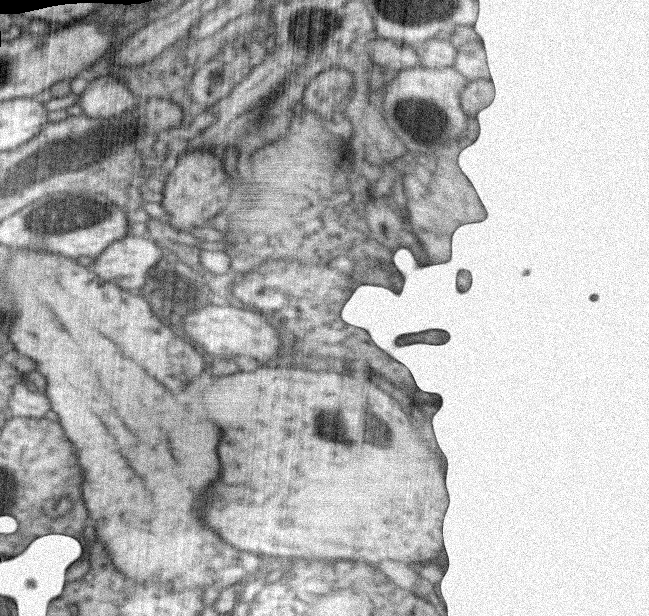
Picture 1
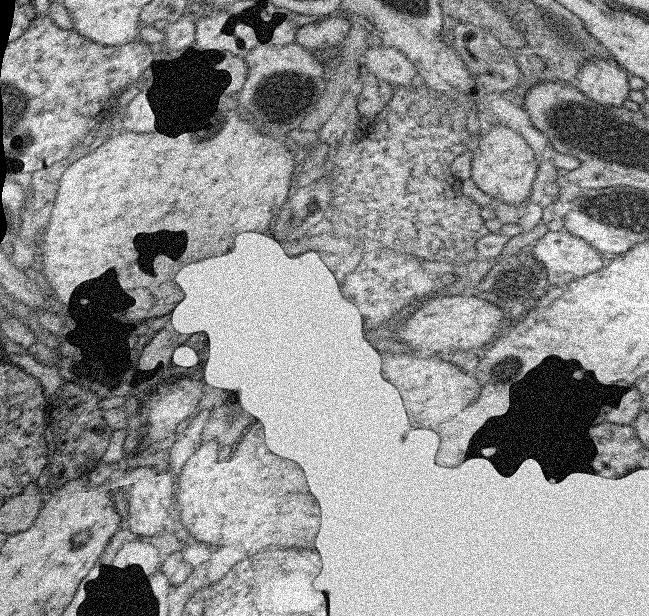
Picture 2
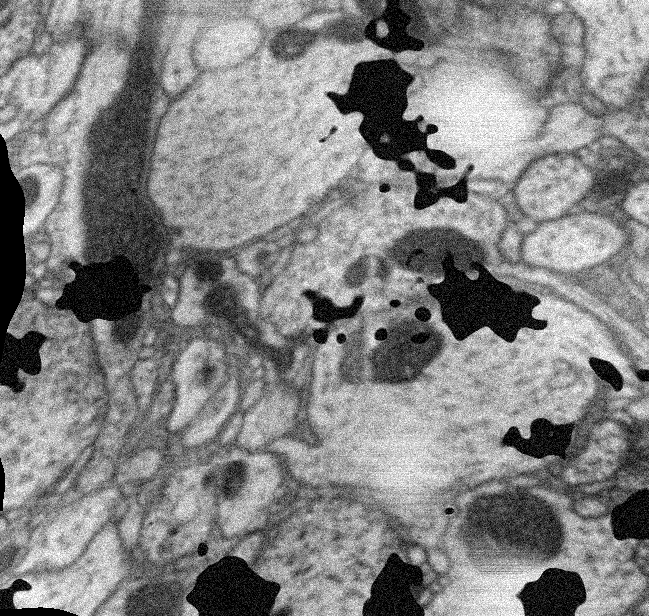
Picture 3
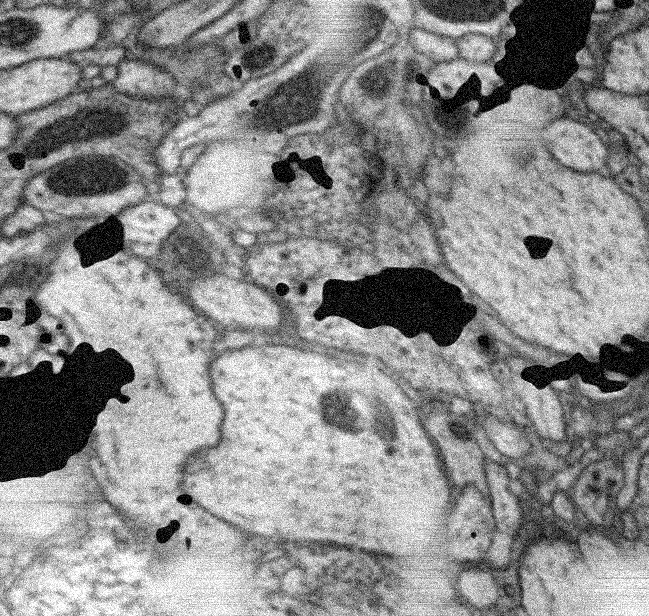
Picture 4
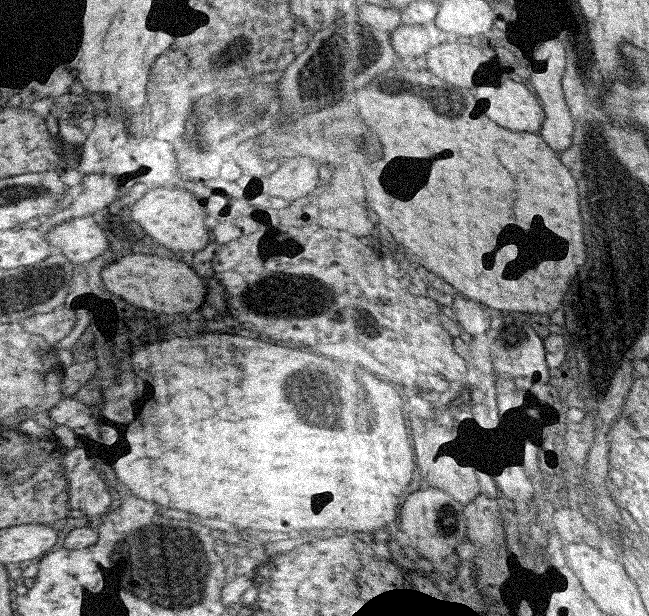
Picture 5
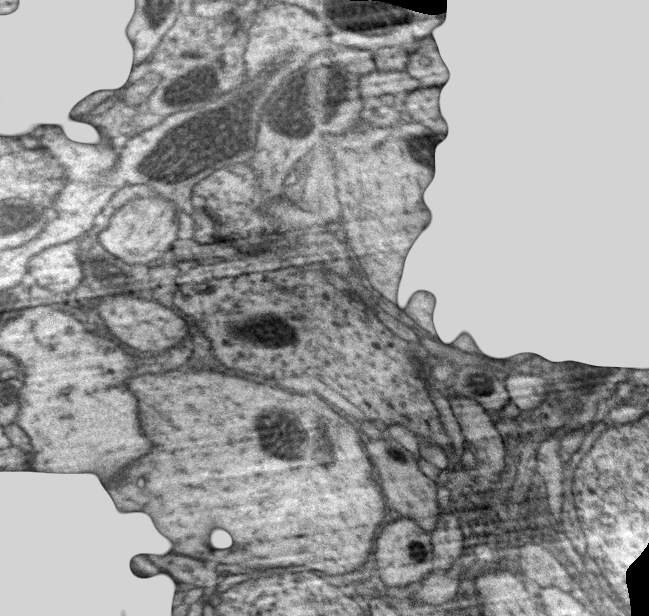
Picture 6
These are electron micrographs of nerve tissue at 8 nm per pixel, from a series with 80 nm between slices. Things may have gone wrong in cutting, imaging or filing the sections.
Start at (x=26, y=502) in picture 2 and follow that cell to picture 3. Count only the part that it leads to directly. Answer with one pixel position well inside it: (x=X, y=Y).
(x=143, y=464)

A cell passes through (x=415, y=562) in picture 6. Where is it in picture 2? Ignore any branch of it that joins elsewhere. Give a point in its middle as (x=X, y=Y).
(x=149, y=498)

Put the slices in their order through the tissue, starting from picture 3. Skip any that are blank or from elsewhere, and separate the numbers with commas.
3, 5, 6, 4, 1, 2

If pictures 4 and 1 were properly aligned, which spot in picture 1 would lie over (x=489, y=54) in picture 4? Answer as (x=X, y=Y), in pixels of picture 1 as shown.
(x=447, y=55)

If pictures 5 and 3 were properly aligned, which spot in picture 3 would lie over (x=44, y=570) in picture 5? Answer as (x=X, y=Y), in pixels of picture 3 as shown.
(x=628, y=545)

